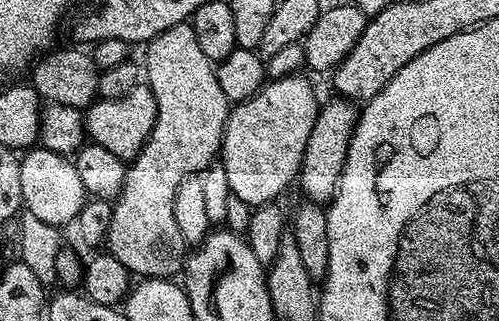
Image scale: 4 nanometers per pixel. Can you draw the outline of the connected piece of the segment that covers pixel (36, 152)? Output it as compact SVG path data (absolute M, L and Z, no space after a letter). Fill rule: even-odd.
M43 146L28 148L19 157L19 170L22 208L26 212L56 227L64 227L65 224L68 226L74 222L87 200L87 192L74 162L66 154L49 151Z

